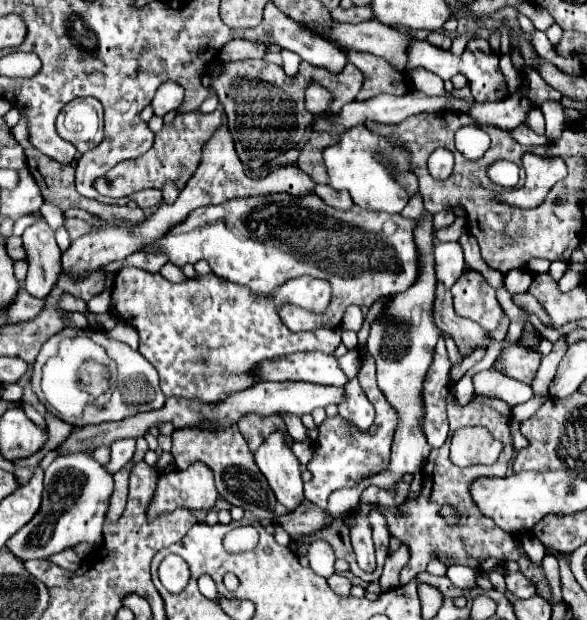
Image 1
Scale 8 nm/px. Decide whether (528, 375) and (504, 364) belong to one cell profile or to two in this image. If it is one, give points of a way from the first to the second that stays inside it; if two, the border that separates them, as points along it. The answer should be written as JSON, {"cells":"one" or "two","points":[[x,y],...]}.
{"cells":"one","points":[[520,363]]}

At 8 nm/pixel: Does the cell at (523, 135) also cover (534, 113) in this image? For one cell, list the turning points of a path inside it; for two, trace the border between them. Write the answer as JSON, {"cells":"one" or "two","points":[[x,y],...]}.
{"cells":"two","points":[[525,125],[528,126],[528,128],[531,128],[536,134],[539,134],[540,136],[545,136]]}

